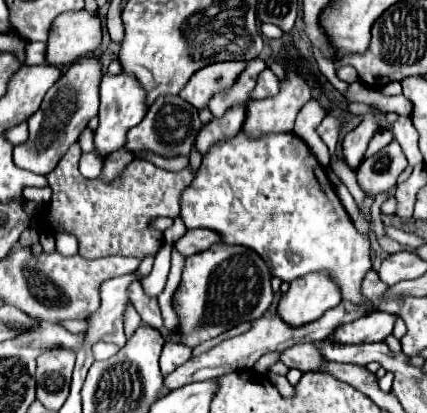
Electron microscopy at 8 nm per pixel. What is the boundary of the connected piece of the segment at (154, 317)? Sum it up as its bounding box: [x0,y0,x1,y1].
[130,285,164,331]

